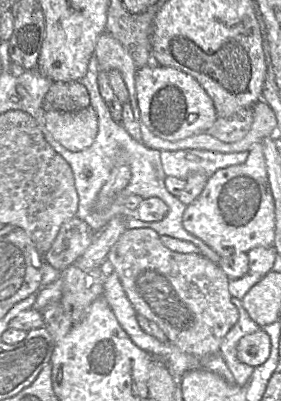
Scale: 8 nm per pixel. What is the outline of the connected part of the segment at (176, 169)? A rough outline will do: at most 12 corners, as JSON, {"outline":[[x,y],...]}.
{"outline":[[160,151],[165,174],[209,178],[244,163],[248,151]]}

